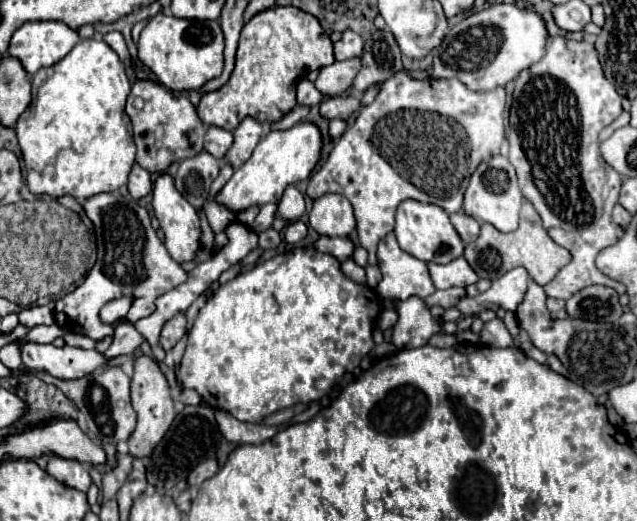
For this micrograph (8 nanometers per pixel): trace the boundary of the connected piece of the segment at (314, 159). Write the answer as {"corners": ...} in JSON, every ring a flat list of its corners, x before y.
{"corners":[[299,122,287,130,271,130,259,140,257,148,253,150,253,156,243,166,235,168,231,180,223,186,215,200,225,204,233,212,247,210,249,206,263,206,267,202,277,204,289,184,309,178,321,158,321,148,321,130,313,122]]}

